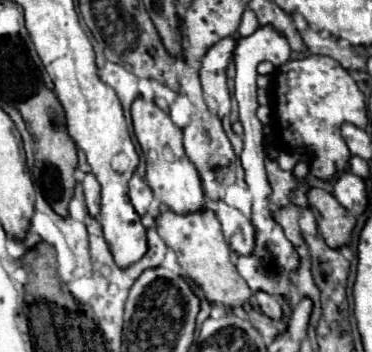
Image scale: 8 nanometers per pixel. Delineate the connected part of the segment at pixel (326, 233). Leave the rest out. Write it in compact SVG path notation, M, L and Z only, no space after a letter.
M311 188L307 192L309 208L315 214L317 228L323 240L331 248L339 248L349 242L351 230L355 226L355 216L351 216L329 192L321 188Z

